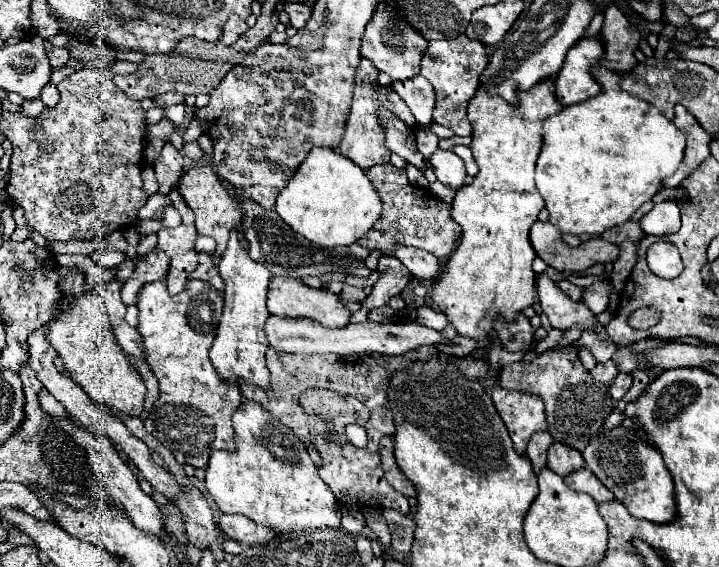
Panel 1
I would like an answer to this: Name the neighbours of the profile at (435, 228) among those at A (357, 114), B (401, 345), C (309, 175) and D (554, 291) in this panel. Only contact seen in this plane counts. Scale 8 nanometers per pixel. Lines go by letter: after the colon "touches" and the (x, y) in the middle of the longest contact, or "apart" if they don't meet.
A: touches (376, 164)
B: apart
C: touches (381, 202)
D: apart

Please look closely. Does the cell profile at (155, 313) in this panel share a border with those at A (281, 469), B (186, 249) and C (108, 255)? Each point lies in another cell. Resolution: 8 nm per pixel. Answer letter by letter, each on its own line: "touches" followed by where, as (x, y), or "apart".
A: touches (233, 437)
B: touches (178, 292)
C: apart

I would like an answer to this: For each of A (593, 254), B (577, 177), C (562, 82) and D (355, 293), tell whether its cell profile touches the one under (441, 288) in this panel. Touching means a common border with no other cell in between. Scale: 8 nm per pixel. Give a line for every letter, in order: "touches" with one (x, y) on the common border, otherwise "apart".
A: touches (530, 240)
B: touches (539, 153)
C: touches (557, 96)
D: apart

